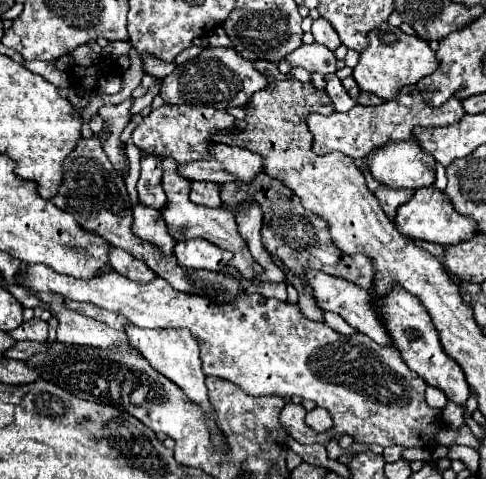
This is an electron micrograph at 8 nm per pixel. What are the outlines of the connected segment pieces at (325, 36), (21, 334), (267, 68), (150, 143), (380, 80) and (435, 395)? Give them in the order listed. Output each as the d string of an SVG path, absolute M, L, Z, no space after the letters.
M320 17L320 19L314 21L314 25L312 25L312 35L314 35L316 43L322 43L322 45L326 45L326 47L332 49L332 51L340 45L338 33L334 31L334 27L332 27L324 17Z
M30 319L30 321L24 321L18 329L12 329L10 337L14 337L16 341L28 339L28 341L40 341L42 343L48 337L48 325L42 319Z
M264 60L255 61L254 67L259 72L272 75L273 77L276 77L276 79L293 79L293 75L291 73L283 75L278 70L278 65L270 61Z
M162 105L152 109L150 115L146 115L132 133L132 143L144 151L158 157L172 157L180 165L196 161L196 159L208 159L208 145L212 133L218 131L232 131L234 117L226 111L212 109L212 107L194 107L194 105Z
M384 21L378 29L368 33L368 47L360 53L360 61L354 67L352 77L362 91L376 93L382 99L394 99L400 87L418 83L422 77L434 73L436 67L436 55L424 39L406 35L398 27L390 27L390 23Z
M426 387L426 403L434 409L442 409L446 405L446 395L436 387Z

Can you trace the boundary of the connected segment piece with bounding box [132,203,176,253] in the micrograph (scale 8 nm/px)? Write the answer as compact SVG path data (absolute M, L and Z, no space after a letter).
M140 203L134 207L132 233L136 237L140 237L142 241L148 241L162 253L172 253L172 249L176 245L176 239L166 231L166 223L160 217L160 213L150 207L144 207Z

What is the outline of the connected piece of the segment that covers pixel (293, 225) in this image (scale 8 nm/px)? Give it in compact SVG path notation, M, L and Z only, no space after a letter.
M258 173L258 177L254 177L254 181L232 181L230 185L220 185L220 197L222 203L234 207L240 201L258 201L262 205L264 211L264 227L262 227L262 243L266 247L266 251L272 257L278 257L294 275L304 279L304 271L306 269L318 269L324 271L328 275L352 281L354 285L360 285L362 289L370 291L372 289L372 263L366 255L352 255L346 257L342 255L338 249L334 251L334 243L330 239L328 233L328 225L312 215L310 211L306 213L306 209L302 207L302 203L298 201L298 197L286 189L280 181L268 177L266 173Z

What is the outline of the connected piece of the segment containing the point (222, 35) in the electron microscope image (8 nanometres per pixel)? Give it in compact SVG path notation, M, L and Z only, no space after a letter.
M221 26L214 29L211 36L209 36L209 45L212 47L231 47L233 44L230 41L229 37L226 35L225 31Z

